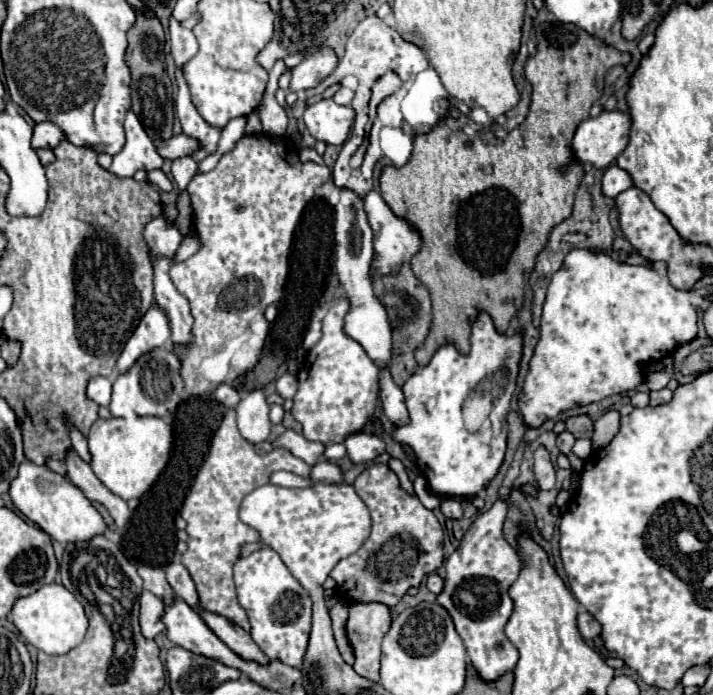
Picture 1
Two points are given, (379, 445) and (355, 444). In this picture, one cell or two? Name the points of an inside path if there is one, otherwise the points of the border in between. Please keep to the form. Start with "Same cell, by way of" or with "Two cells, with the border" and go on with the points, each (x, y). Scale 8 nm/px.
Same cell, by way of (377, 444)

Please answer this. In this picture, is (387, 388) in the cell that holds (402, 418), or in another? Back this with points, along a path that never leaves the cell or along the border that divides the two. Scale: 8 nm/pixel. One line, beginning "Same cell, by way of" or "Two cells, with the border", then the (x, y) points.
Same cell, by way of (393, 401)

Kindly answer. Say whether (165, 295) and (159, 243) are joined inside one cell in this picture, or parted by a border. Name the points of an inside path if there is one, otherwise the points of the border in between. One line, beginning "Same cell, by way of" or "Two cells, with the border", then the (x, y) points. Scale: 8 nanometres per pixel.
Two cells, with the border (150, 251), (153, 252), (153, 254), (156, 254), (157, 256), (166, 256), (172, 260)

